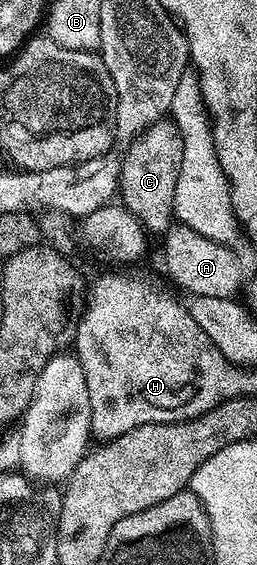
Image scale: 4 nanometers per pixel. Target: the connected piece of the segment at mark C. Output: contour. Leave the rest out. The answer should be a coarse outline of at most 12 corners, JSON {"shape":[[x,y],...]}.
{"shape":[[146,126],[119,163],[120,202],[148,230],[171,224],[181,130]]}

